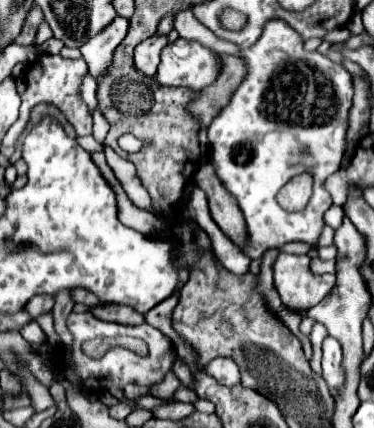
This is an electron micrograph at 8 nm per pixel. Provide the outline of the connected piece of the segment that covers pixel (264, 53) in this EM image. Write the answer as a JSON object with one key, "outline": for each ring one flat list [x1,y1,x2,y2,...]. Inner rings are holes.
{"outline":[[270,20,264,26,262,38,252,48,242,50,242,56,248,62,248,76,234,92,230,104,212,120,208,140,212,144,216,174,224,182,226,190,238,200,238,206,246,218,248,246,240,246,240,250,254,260,266,250,280,248,286,242,306,242,316,246,324,228,324,212,332,206,332,198,326,194,322,182,338,170,346,148,348,110,352,106,352,78,342,64,332,62,320,52,306,52,302,48,302,38,282,20],[308,170,314,170,316,180,310,204,302,212,282,210,276,202,278,190,288,182,288,178]]}

